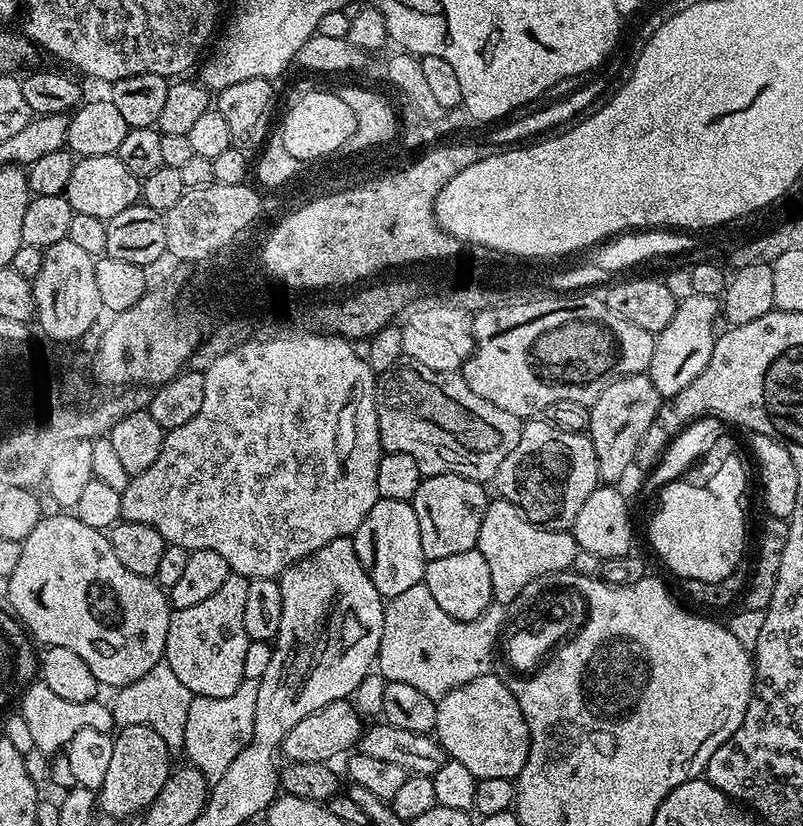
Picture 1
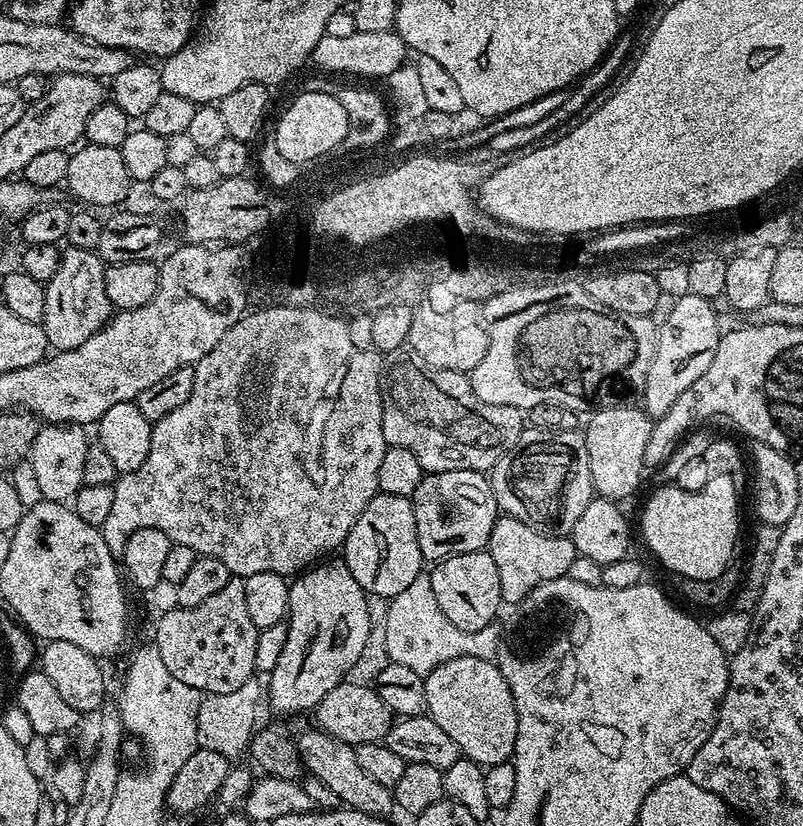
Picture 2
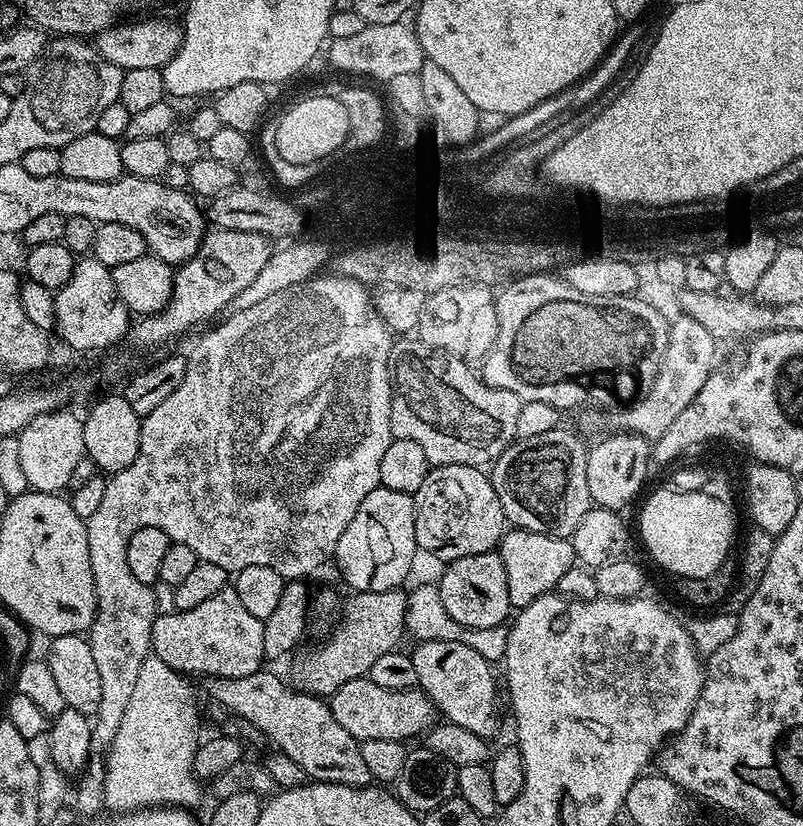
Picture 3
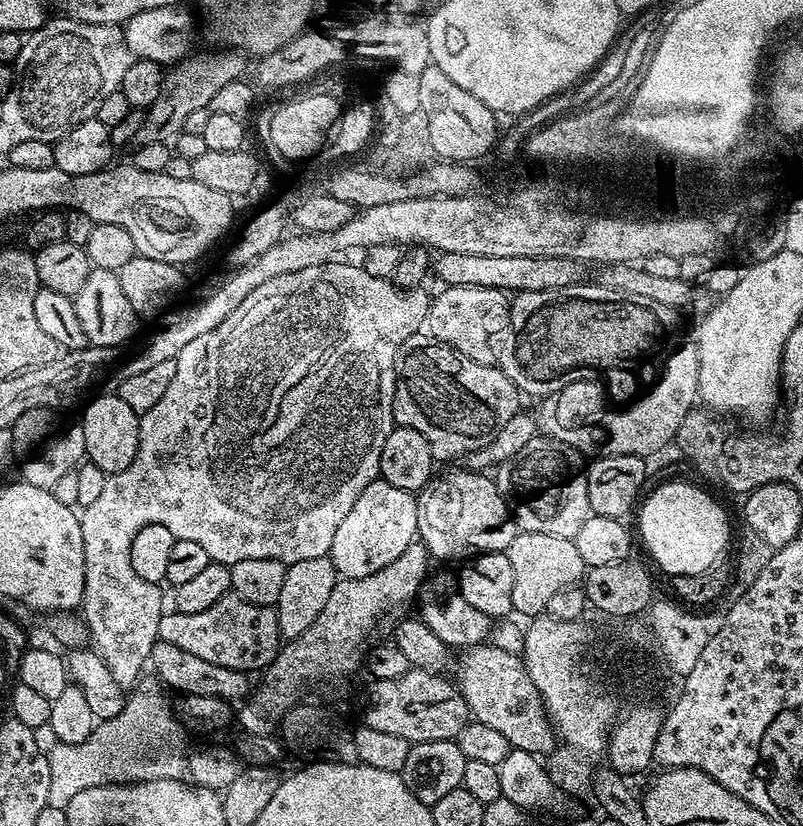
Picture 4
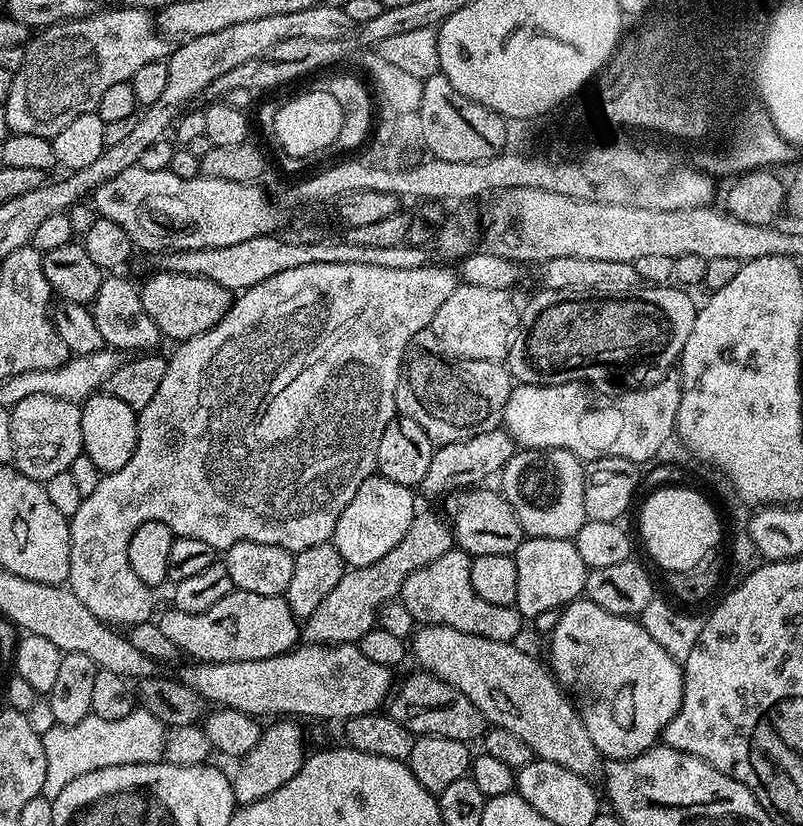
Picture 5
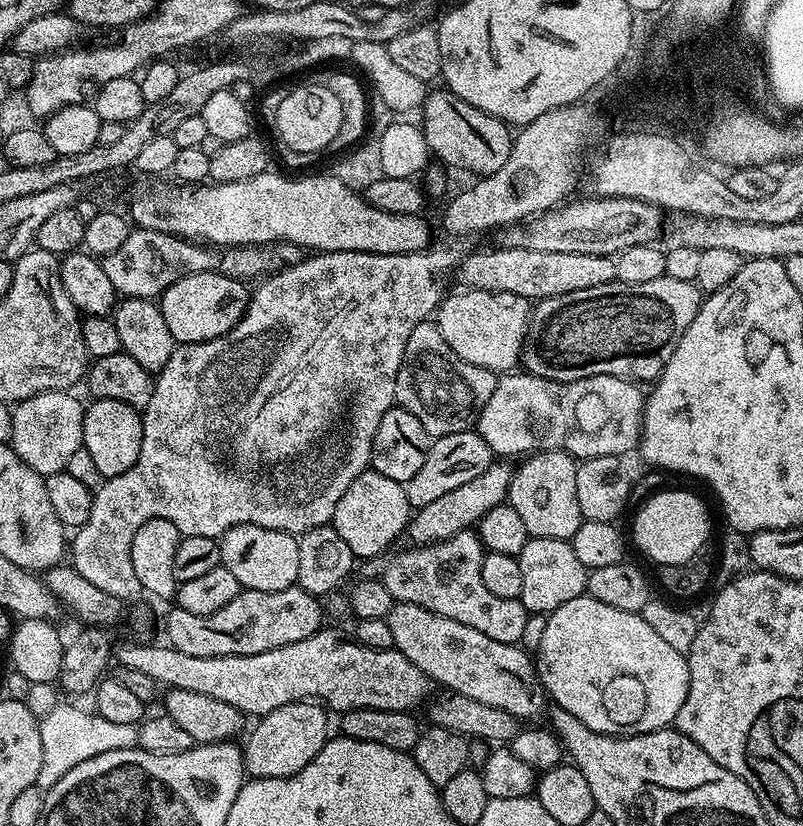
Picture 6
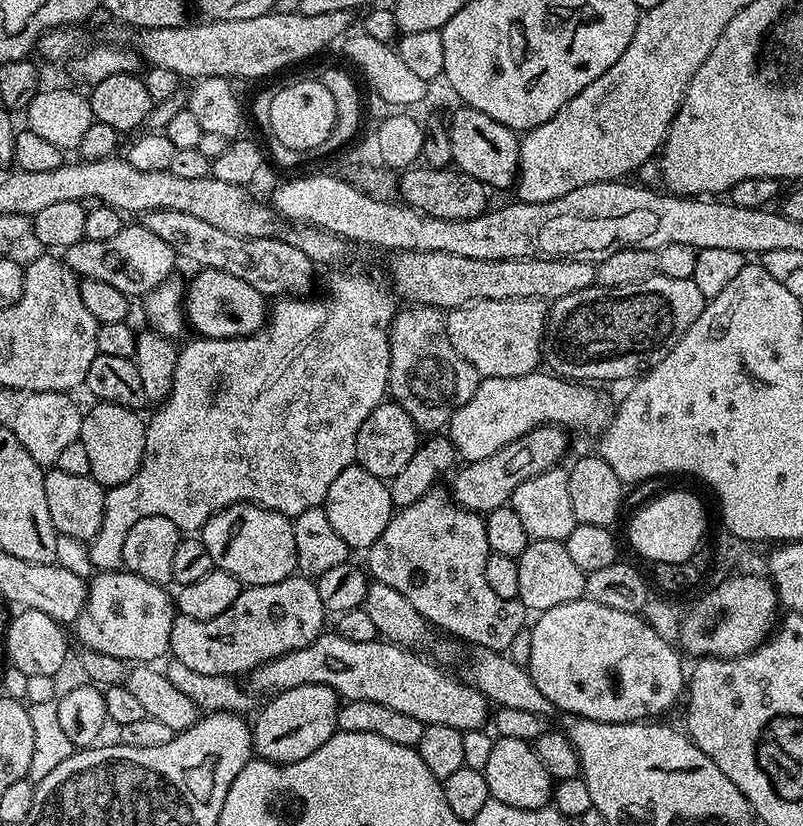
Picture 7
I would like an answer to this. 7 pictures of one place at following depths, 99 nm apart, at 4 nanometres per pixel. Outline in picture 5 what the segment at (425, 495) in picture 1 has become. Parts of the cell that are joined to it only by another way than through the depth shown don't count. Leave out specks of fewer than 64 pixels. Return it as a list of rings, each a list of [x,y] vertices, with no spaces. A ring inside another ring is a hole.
[[[473,486],[447,493],[443,511],[450,521],[454,544],[459,551],[469,556],[482,554],[506,554],[511,556],[526,539],[524,528],[518,522],[510,502],[495,487]]]

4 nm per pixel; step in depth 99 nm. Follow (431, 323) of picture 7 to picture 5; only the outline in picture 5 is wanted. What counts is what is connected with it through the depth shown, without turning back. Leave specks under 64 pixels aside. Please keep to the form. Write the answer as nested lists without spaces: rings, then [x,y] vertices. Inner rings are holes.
[[[430,330],[414,334],[408,349],[404,352],[404,362],[400,366],[400,381],[396,391],[396,411],[399,415],[414,418],[422,430],[437,445],[462,442],[478,434],[493,432],[501,427],[506,402],[514,387],[514,377],[503,363],[494,360],[461,360],[448,355],[438,338]]]

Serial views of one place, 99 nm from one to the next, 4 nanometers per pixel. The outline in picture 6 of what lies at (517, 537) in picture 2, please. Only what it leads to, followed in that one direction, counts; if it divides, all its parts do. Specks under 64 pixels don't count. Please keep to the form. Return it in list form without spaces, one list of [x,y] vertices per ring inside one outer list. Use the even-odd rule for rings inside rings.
[[[533,536],[528,539],[526,546],[522,546],[518,559],[522,566],[522,594],[519,600],[528,613],[547,614],[570,602],[570,598],[585,595],[590,570],[582,566],[571,542]]]

